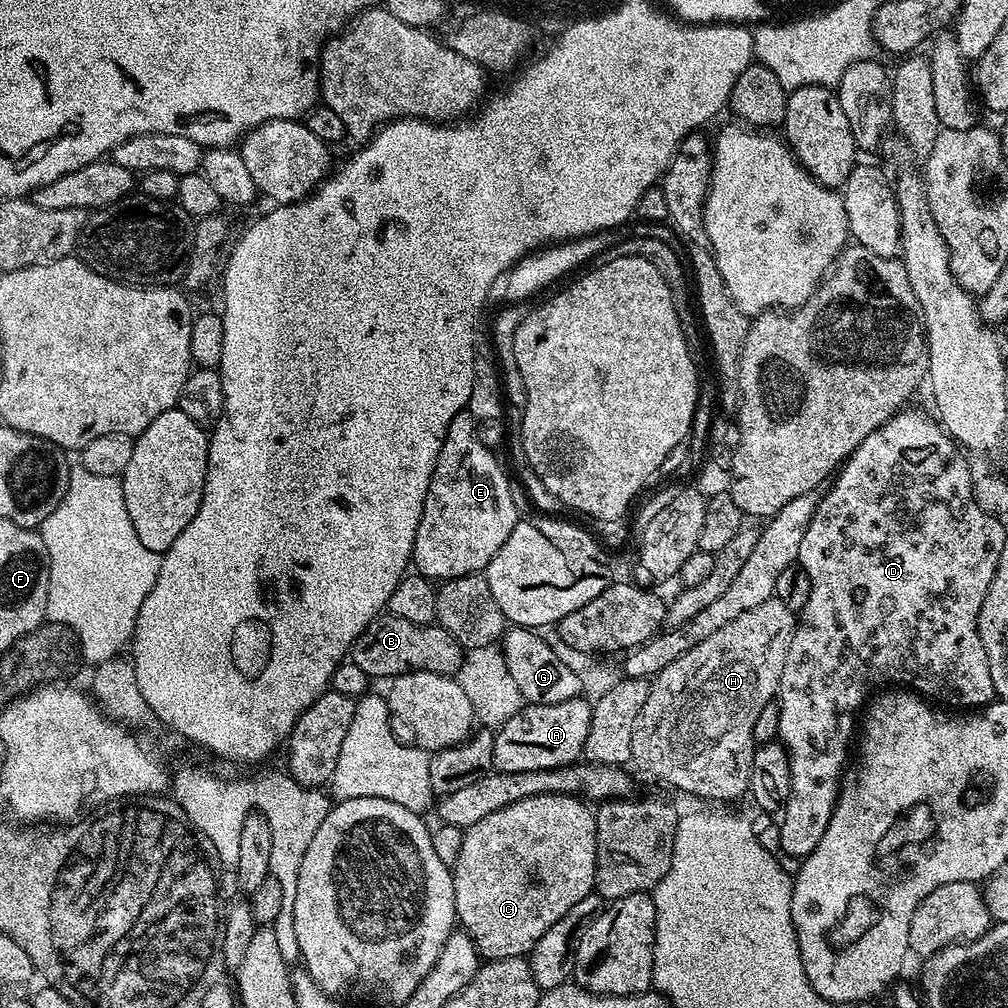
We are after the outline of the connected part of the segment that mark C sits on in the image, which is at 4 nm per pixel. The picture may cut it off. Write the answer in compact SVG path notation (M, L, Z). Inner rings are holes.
M547 792L530 798L522 798L502 810L494 810L494 814L486 814L482 822L474 822L474 826L463 829L462 851L458 853L452 868L456 919L462 925L463 931L467 932L476 943L476 948L485 961L501 960L511 956L527 957L532 947L538 942L538 938L542 938L542 934L546 934L546 930L550 930L550 926L554 926L558 918L565 916L570 906L582 902L582 898L593 895L596 886L596 813L587 806L589 807L579 795Z

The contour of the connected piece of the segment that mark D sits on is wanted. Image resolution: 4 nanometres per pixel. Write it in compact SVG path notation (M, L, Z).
M908 411L897 412L882 427L874 430L874 434L867 436L843 462L835 475L836 481L834 478L827 485L828 493L819 497L814 514L810 518L810 526L806 526L806 535L802 538L798 567L810 578L810 598L806 598L804 608L798 613L790 650L786 654L786 666L782 666L778 693L780 705L778 740L788 753L790 766L790 794L782 805L782 815L779 817L781 818L780 848L786 855L796 856L795 858L809 856L814 846L818 846L822 834L826 832L830 814L836 805L838 781L841 779L840 767L848 756L848 747L851 744L853 747L854 737L858 732L858 713L865 701L873 695L872 688L879 689L881 686L888 685L907 686L919 693L921 697L931 698L933 701L941 700L936 702L956 710L976 710L997 699L994 678L990 678L990 662L986 656L980 632L976 628L976 619L986 598L986 590L996 573L1002 546L1006 542L1003 524L1005 521L993 516L991 512L982 510L982 506L978 506L976 495L972 492L974 472L968 469L967 458L969 457L957 447L944 428L931 415L928 417L924 412Z

